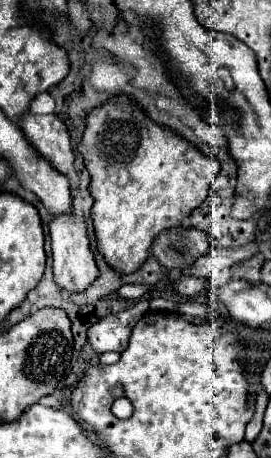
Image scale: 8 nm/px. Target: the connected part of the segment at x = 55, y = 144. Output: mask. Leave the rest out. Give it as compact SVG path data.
M25 113L19 119L19 125L25 131L27 139L35 145L35 149L45 159L49 159L57 171L61 171L63 175L69 177L73 197L77 201L79 179L73 169L73 151L71 151L71 141L69 141L69 133L67 133L65 123L55 113L49 113L49 115Z

